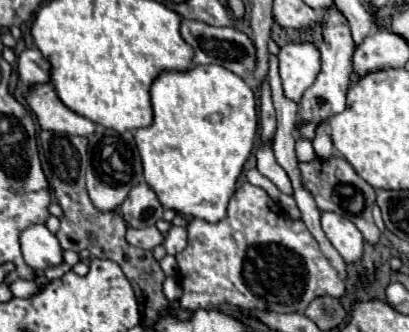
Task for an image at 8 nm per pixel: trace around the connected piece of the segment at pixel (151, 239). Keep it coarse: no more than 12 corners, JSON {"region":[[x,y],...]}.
{"region":[[156,226],[128,228],[132,246],[152,250],[164,238]]}

